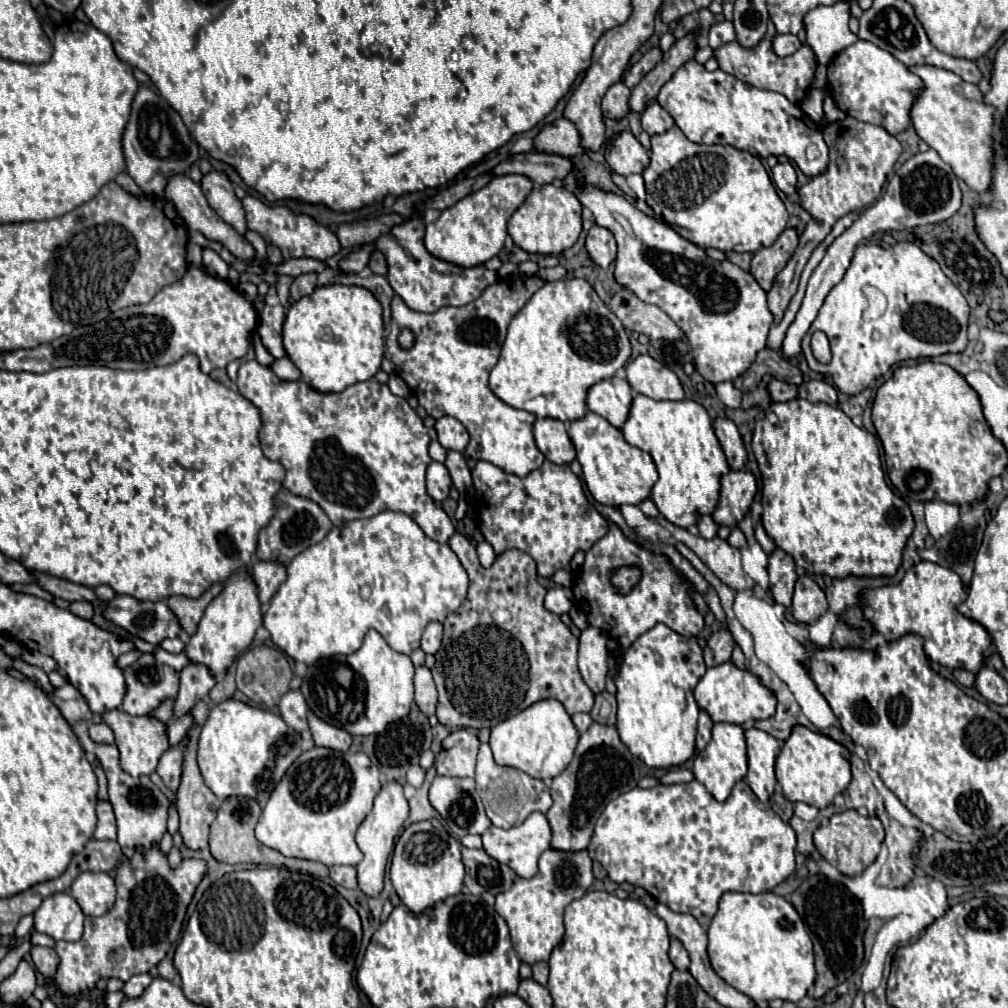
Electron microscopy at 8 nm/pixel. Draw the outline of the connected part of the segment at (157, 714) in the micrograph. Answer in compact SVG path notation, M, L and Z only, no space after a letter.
M168 699L168 701L164 701L154 713L152 713L152 717L154 719L158 719L158 721L162 721L162 723L168 723L170 721L170 717L172 717L172 705L174 705L174 701L172 699Z

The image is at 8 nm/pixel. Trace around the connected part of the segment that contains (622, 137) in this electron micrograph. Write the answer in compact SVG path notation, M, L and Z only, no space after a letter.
M620 133L610 149L606 149L606 163L610 169L618 175L632 175L632 173L642 173L648 167L648 153L640 145L640 141L632 133Z

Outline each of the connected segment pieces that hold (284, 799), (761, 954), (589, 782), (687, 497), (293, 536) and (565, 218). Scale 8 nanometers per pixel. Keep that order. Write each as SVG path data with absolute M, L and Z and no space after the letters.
M314 747L310 751L304 751L294 765L286 771L282 781L272 791L266 807L262 809L260 821L256 825L256 839L270 847L280 851L286 857L298 857L308 861L324 863L326 867L332 865L358 865L362 859L362 851L358 849L354 835L358 825L364 821L366 813L370 811L374 797L382 789L380 783L380 771L368 755L364 753L342 753L342 751L330 751L326 747Z
M736 891L724 893L718 903L718 913L714 915L708 927L708 955L714 971L728 985L742 991L758 1005L766 1005L774 999L798 1003L808 995L808 991L816 983L814 947L806 933L806 927L796 909L792 907L792 903L774 893L758 893L758 895L736 893Z
M592 723L592 727L580 735L572 763L552 781L552 807L546 813L552 827L550 849L556 851L582 851L588 847L596 819L604 807L618 795L634 789L640 781L638 759L630 755L628 747L620 741L616 727Z
M636 395L622 433L630 445L650 453L656 463L660 479L652 487L652 501L662 517L686 529L696 525L702 515L714 513L714 507L718 507L720 477L730 471L730 467L702 405L690 399L654 401L646 395Z
M282 489L276 495L276 515L272 517L270 525L260 531L256 557L260 561L278 561L282 565L288 565L306 547L310 547L314 543L320 543L330 533L330 529L332 529L330 519L326 517L326 513L314 501L292 495L286 489Z
M552 183L534 187L532 193L526 197L526 201L514 211L514 215L508 221L508 235L514 239L514 243L528 253L540 255L558 255L570 249L578 241L580 231L582 231L582 203L572 191Z

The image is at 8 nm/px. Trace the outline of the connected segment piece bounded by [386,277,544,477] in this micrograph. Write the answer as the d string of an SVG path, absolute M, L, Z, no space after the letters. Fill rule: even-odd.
M502 279L486 287L474 303L464 307L442 307L430 315L412 311L396 295L392 299L392 323L386 351L386 357L396 365L396 373L406 381L428 415L434 419L442 415L456 417L468 429L470 443L464 451L466 457L490 461L518 477L526 477L544 461L544 455L538 451L532 437L536 417L500 401L488 387L488 375L500 357L512 317L522 309L530 295L526 279ZM404 327L412 329L416 335L414 347L406 351L398 345L398 335Z

